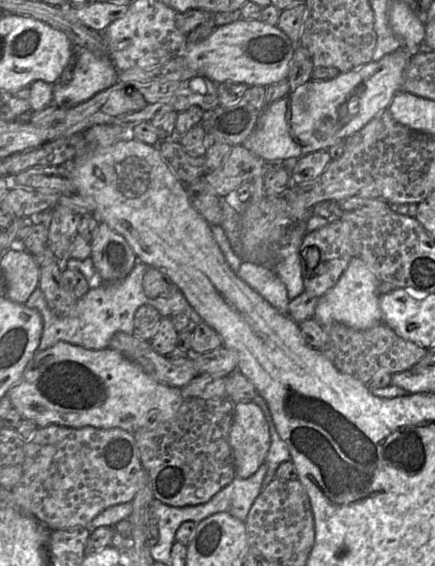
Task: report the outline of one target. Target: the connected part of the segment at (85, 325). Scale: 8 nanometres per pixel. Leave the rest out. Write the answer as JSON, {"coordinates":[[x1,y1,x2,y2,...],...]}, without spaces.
{"coordinates":[[137,261,131,272,121,281,102,282,91,286,86,294,77,299,70,307,68,315,53,314,45,301,44,295,37,286,28,297,25,306,36,309,42,319,42,334,37,351,45,350,57,342,67,342,86,349,99,350,109,346,111,337,116,332,133,334,133,317,135,311,144,304,154,307,161,317,170,317,176,313,185,314,192,324,202,323,201,317,189,305,180,290,169,298,148,298,142,287,147,266]]}

